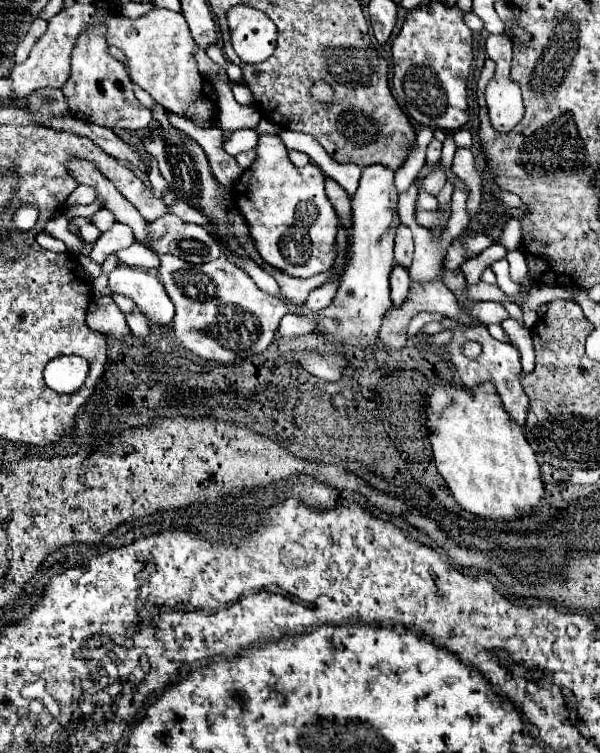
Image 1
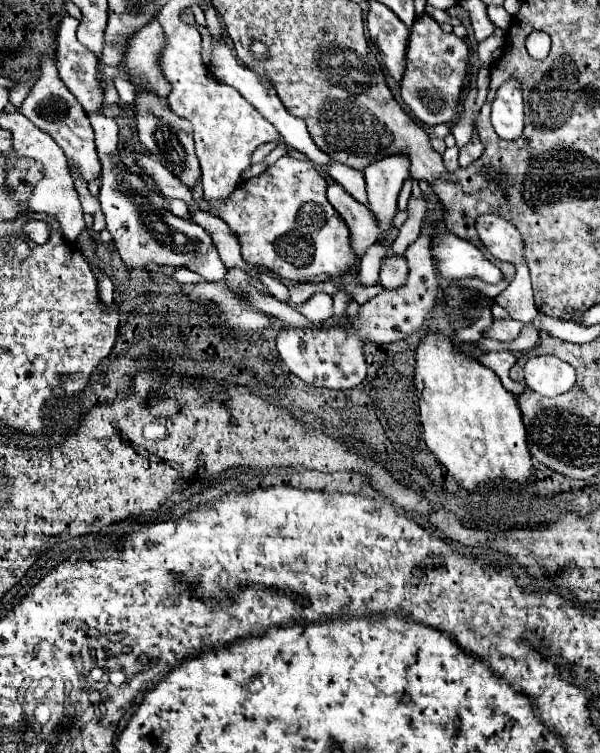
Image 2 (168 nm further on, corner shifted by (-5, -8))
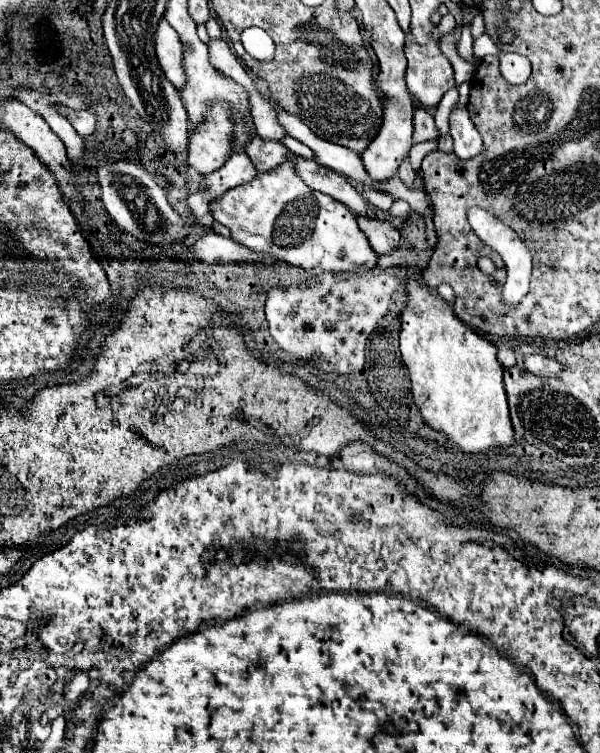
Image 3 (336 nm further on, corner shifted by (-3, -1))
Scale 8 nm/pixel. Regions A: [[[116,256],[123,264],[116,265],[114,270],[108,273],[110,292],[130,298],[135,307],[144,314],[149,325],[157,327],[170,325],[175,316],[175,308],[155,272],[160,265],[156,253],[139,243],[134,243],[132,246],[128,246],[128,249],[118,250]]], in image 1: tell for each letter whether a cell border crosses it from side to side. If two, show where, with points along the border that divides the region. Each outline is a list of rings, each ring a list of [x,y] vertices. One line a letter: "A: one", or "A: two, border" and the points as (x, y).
A: two, border (123, 264), (140, 266), (154, 271)

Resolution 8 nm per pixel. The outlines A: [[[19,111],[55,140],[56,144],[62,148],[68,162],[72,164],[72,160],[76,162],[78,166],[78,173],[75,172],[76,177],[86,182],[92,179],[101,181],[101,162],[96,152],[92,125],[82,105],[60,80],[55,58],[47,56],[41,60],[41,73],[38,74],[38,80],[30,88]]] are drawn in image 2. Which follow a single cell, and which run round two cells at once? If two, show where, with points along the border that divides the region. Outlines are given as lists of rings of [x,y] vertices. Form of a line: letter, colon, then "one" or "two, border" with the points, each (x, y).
A: one

